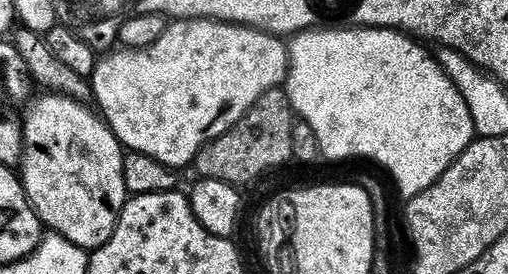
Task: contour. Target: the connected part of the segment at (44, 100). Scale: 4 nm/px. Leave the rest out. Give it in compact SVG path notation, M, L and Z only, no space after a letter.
M60 93L41 95L23 117L25 150L21 156L19 176L29 196L29 204L37 212L46 230L63 235L80 249L92 251L103 247L117 229L117 221L125 210L127 194L123 183L126 150L104 120L90 106L81 105Z

